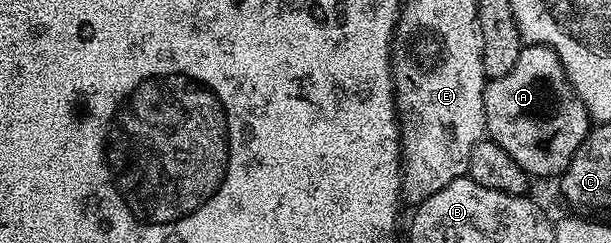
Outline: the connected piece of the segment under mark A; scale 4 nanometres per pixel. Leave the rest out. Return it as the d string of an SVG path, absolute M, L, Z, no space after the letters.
M527 44L512 71L487 84L484 111L489 140L504 147L504 151L508 151L534 179L561 178L568 163L572 163L572 155L576 155L592 128L590 110L571 87L556 51L546 45Z

